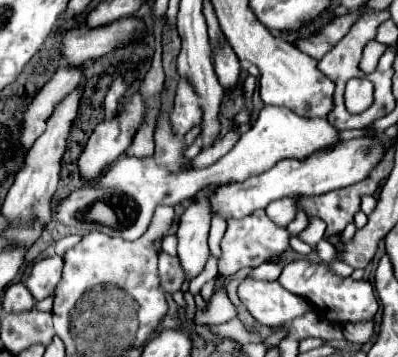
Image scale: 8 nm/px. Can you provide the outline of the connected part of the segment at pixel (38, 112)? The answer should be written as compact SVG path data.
M62 66L54 72L54 76L40 88L40 92L32 98L22 114L22 128L20 128L20 144L22 150L28 152L36 138L46 128L46 118L50 118L54 106L64 98L70 90L74 90L84 80L80 68Z

